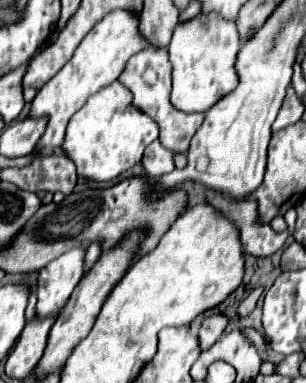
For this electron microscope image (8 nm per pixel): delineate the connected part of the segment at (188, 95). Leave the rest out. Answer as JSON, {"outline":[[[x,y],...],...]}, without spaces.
{"outline":[[[209,16],[209,28],[197,18],[177,24],[169,44],[173,64],[171,104],[181,112],[207,112],[223,96],[233,92],[239,84],[235,70],[239,50],[241,38],[235,24],[213,24],[213,16]]]}

